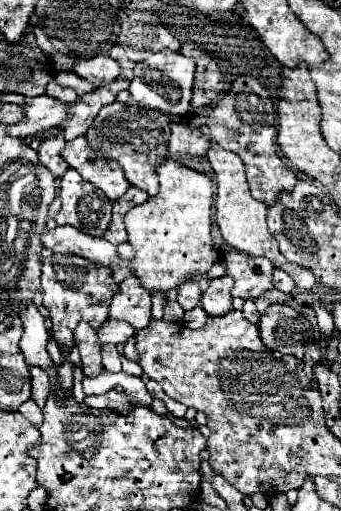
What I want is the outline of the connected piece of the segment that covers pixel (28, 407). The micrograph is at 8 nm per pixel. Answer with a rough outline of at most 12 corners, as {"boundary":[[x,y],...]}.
{"boundary":[[32,399],[24,401],[18,411],[32,419],[36,427],[42,425],[42,409]]}

